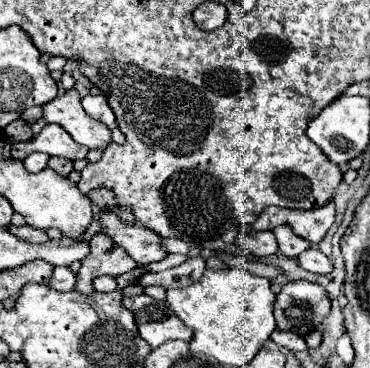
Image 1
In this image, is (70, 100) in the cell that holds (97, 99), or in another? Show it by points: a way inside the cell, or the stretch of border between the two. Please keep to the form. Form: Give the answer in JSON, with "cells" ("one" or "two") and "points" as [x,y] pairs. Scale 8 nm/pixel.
{"cells":"two","points":[[81,99],[82,106],[88,113],[88,116],[91,116],[94,120],[99,120],[111,129]]}

